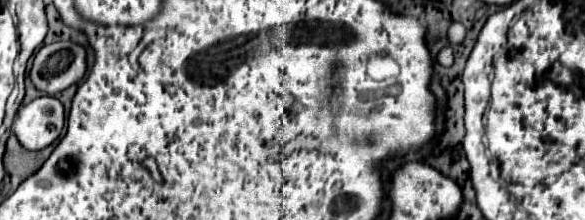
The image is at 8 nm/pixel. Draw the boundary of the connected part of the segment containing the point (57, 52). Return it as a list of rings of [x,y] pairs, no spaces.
[[[71,40],[43,46],[33,60],[31,80],[37,90],[57,94],[79,82],[87,72],[87,50]]]

